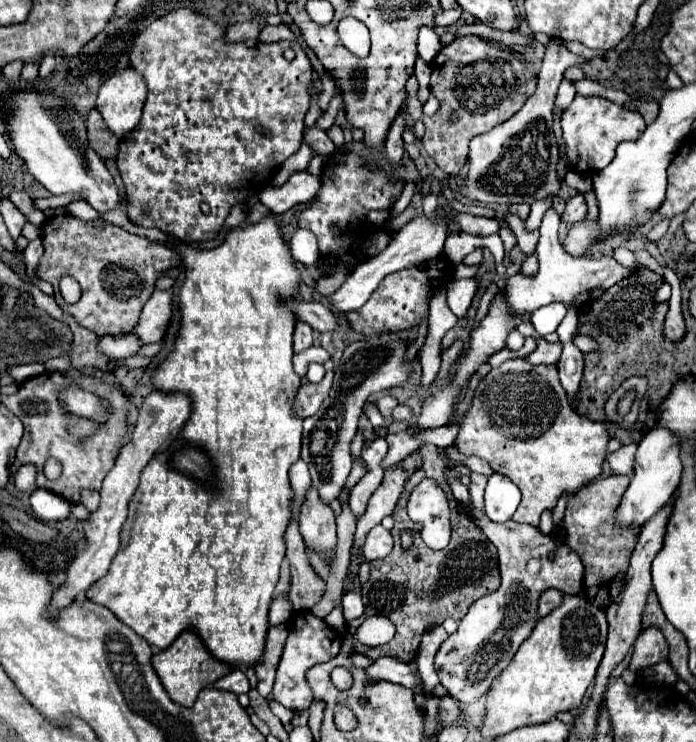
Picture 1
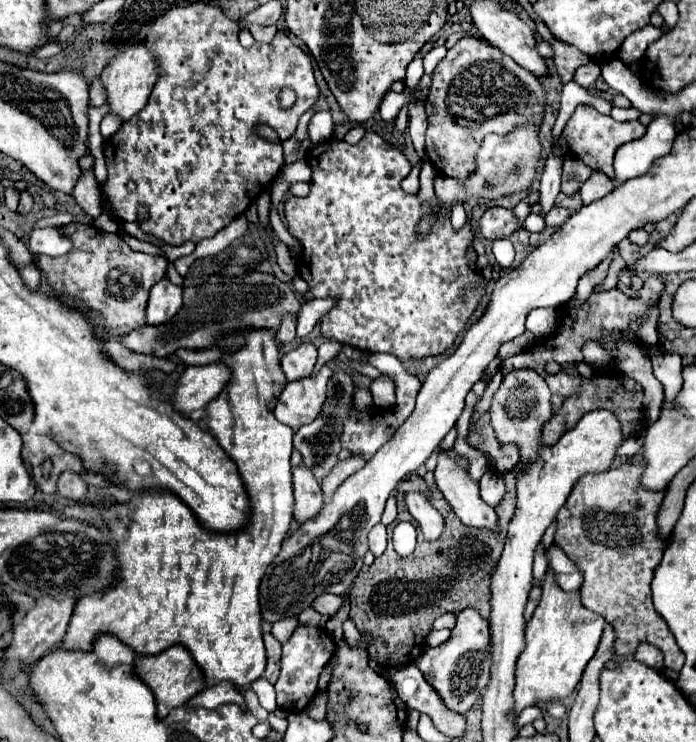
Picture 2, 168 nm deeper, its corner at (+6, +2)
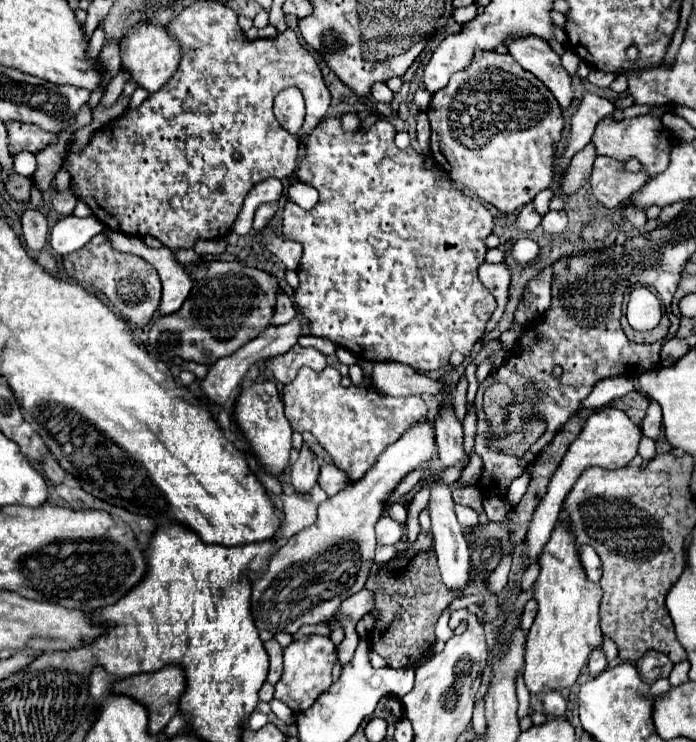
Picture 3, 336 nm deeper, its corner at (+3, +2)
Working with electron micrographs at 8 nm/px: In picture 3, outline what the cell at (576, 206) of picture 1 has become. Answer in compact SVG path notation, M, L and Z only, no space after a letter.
M549 210L549 212L543 216L541 226L543 226L545 232L549 232L549 234L559 234L559 232L563 232L565 226L567 226L567 214L565 214L565 210L561 210L561 212Z

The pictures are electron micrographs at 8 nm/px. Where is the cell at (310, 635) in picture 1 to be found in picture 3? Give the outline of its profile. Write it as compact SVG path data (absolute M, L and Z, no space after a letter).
M303 636L283 650L283 676L275 686L275 698L285 702L293 712L303 712L331 686L331 668L337 660L335 646L325 636Z

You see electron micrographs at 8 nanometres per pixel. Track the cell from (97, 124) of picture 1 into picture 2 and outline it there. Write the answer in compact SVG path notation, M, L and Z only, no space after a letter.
M100 78L90 84L90 106L100 108L104 104L104 88L100 88Z

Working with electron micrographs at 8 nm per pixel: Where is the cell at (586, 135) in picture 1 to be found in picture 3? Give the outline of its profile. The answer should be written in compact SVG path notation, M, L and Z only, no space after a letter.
M647 114L647 116L637 116L631 120L621 120L621 122L615 122L611 116L607 116L603 122L599 122L599 126L593 134L593 144L597 148L597 154L601 154L601 156L611 156L621 162L627 162L629 158L639 160L641 168L647 174L647 180L651 180L659 172L667 170L673 136L665 130L659 116Z

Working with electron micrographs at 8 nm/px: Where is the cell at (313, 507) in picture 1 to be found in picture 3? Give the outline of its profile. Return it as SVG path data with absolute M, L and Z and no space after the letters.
M303 442L301 450L299 450L299 456L297 460L291 464L291 484L307 494L315 484L317 484L317 478L319 478L319 458L309 450L309 446Z

